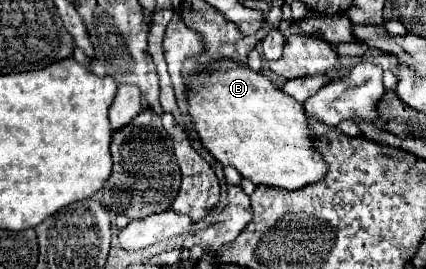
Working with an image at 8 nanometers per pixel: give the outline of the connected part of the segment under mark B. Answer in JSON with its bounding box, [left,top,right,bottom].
[185,61,327,191]

